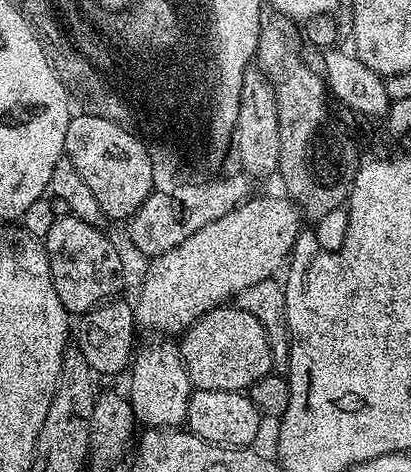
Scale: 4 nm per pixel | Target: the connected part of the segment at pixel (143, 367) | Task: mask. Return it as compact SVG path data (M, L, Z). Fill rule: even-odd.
M148 337L142 343L135 348L130 364L132 388L126 391L136 422L148 429L179 428L188 418L188 402L194 390L184 368L179 346L168 337Z

